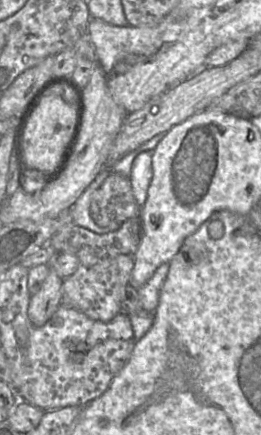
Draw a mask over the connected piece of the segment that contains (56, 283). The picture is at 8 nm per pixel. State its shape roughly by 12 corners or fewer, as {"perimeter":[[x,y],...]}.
{"perimeter":[[49,265],[28,317],[46,324],[61,305],[63,279]]}

